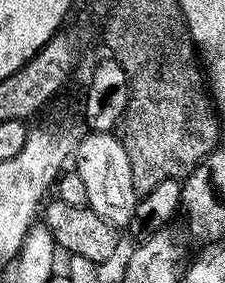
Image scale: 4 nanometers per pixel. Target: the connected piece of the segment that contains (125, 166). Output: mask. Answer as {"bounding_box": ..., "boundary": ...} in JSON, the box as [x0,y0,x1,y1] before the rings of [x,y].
{"bounding_box":[75,133,138,228],"boundary":[[[87,133],[82,142],[76,146],[75,171],[84,183],[85,198],[89,207],[97,216],[115,228],[124,228],[134,215],[138,192],[134,188],[131,162],[121,139],[113,133]]]}

